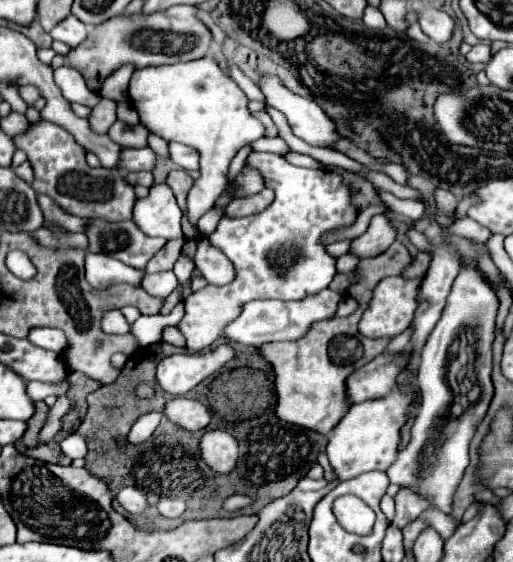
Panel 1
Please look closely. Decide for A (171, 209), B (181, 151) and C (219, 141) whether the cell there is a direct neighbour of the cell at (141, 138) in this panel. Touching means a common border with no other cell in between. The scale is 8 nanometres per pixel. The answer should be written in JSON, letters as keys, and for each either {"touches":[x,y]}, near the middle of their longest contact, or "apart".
{"A":"apart","B":"apart","C":{"touches":[144,126]}}

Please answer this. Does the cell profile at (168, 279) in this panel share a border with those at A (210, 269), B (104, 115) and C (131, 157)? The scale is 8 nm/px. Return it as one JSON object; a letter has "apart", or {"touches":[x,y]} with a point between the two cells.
{"A":"apart","B":"apart","C":"apart"}

